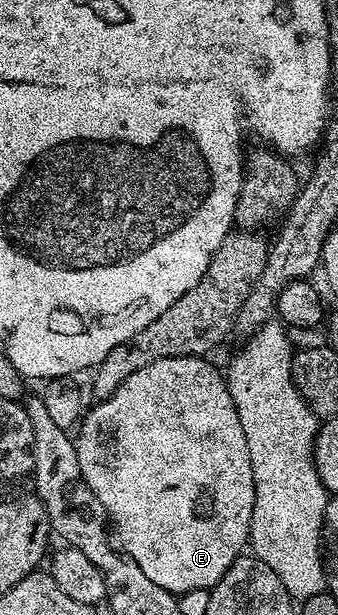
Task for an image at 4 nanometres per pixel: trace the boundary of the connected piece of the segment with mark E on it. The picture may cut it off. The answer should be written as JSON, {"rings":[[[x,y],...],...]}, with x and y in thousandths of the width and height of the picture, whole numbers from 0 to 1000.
{"rings":[[[544,577],[482,580],[470,587],[447,587],[447,593],[423,593],[423,600],[388,607],[388,613],[376,613],[376,620],[364,620],[364,626],[352,626],[328,646],[278,654],[278,662],[249,670],[234,688],[240,702],[222,707],[240,774],[257,789],[269,789],[269,802],[293,808],[305,828],[322,836],[325,852],[340,859],[343,881],[364,891],[367,901],[393,909],[411,925],[423,925],[444,945],[459,945],[459,951],[527,971],[556,961],[627,958],[701,911],[701,904],[728,894],[754,815],[754,782],[743,769],[743,737],[731,737],[731,711],[719,711],[719,691],[707,691],[707,672],[695,672],[669,611],[657,605],[651,610],[618,587],[592,577]]]}

